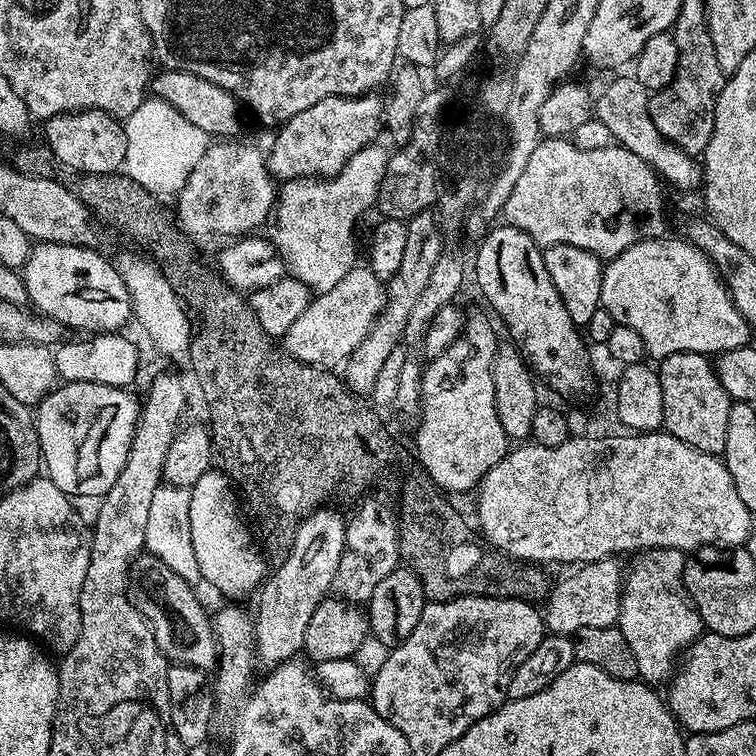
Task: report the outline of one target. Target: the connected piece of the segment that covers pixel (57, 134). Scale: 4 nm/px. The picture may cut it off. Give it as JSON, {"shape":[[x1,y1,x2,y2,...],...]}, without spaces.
{"shape":[[97,108,80,112,63,112,43,121,43,143,52,151,55,163,64,164,72,172,90,174,119,173,126,158,126,134,121,121]]}

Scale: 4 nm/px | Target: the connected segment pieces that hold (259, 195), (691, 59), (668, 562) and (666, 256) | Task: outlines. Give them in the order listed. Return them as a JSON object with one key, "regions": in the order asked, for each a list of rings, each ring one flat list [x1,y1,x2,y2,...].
{"regions":[[[232,138,227,142,209,143,206,154,202,154,198,166,194,166,194,170,188,176,188,181,181,186,175,197,177,200,174,215,181,229,189,237,228,236,227,238,236,238,241,234,248,234,259,229,256,227,259,224,261,227,267,221,268,212,276,200,277,185,274,183,272,173,268,171,265,153,259,152,252,144,239,144,240,142,239,139]],[[681,39,680,61,674,70,674,78,661,92,653,92,648,97,648,109,658,134,662,134,671,144,677,144,683,152,699,157,706,150,714,130,714,106,718,94,724,88,726,74,718,66,718,58,710,46,695,48,688,40]],[[646,548,631,560,620,589,618,627,638,658,639,679,649,686,660,686,673,675,677,657,701,636,705,626,684,585,685,553,676,548]],[[645,238,631,244,622,254,613,256,602,268,600,307,605,308,617,324,630,326,646,342,648,356,663,358,679,352,719,354,726,350,745,347,750,329,746,318,734,306,728,287,720,279,716,267,704,252,688,243,687,239,664,240]]]}

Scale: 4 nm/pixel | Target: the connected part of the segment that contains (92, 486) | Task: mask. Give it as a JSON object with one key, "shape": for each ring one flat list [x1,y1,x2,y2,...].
{"shape":[[74,381,61,383,52,389,39,404,35,405,36,433,40,443,42,468,47,479,58,486,68,497,104,496,114,486,114,478,122,472,126,458,130,452,132,439,136,433,136,424,140,420,142,407,139,399,135,400,127,387,115,388,110,385,100,385,94,381]]}

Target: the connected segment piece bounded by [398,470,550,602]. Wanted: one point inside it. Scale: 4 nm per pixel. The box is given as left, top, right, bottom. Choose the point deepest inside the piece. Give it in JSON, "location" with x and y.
{"location":[436,544]}

